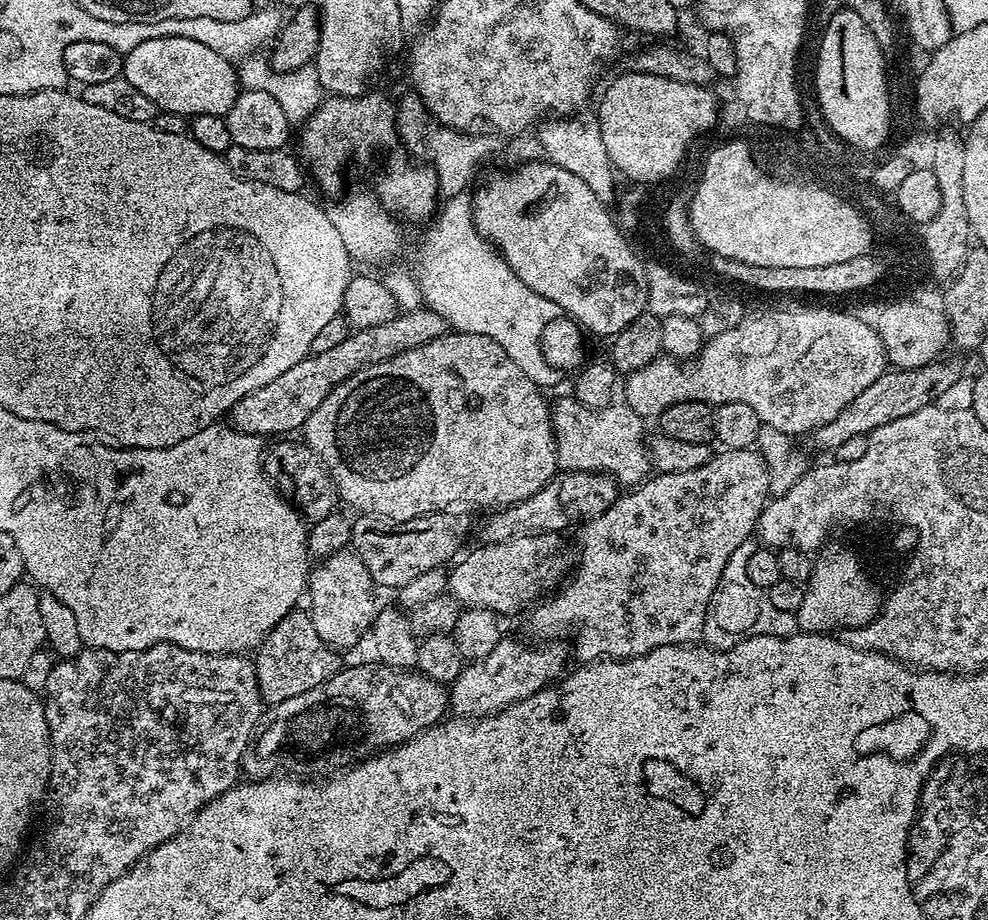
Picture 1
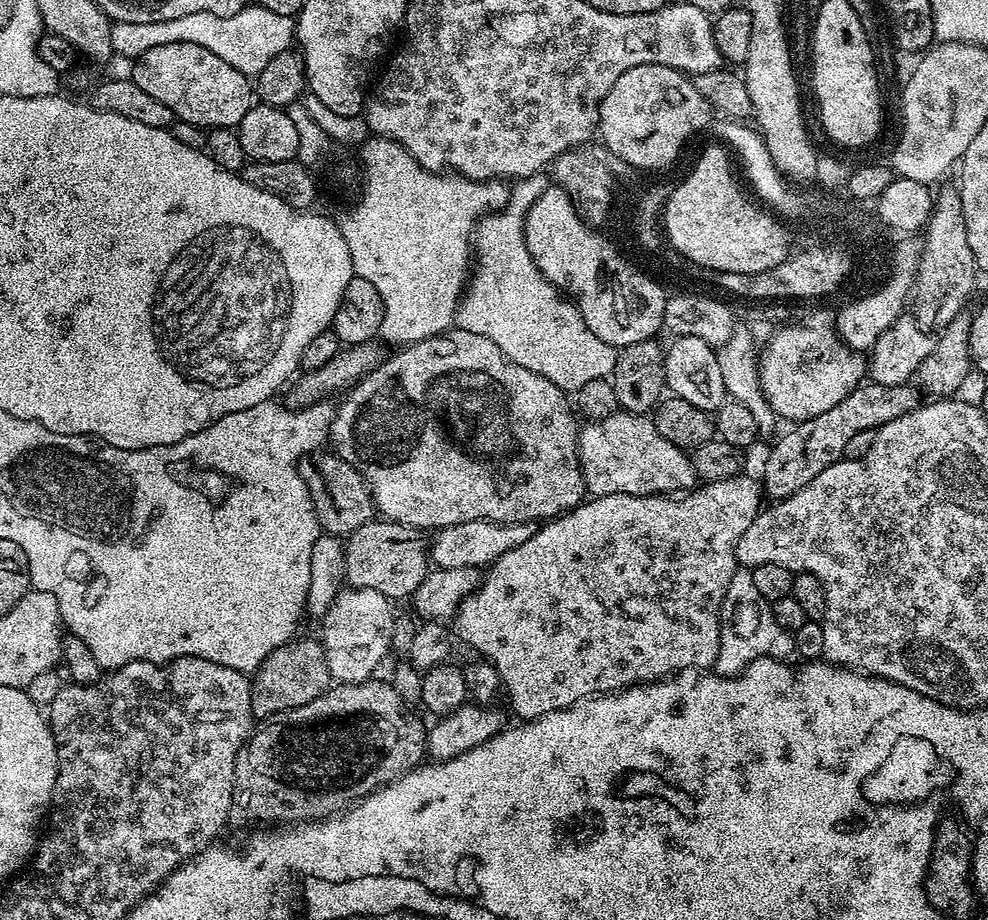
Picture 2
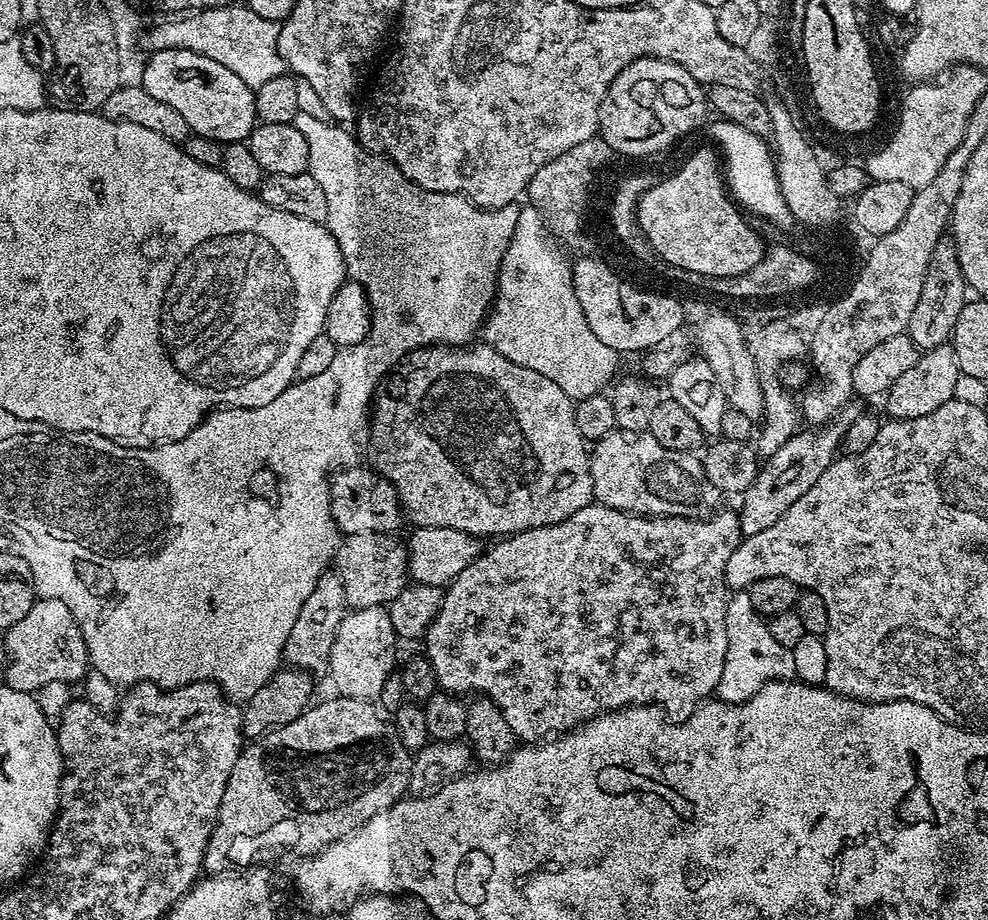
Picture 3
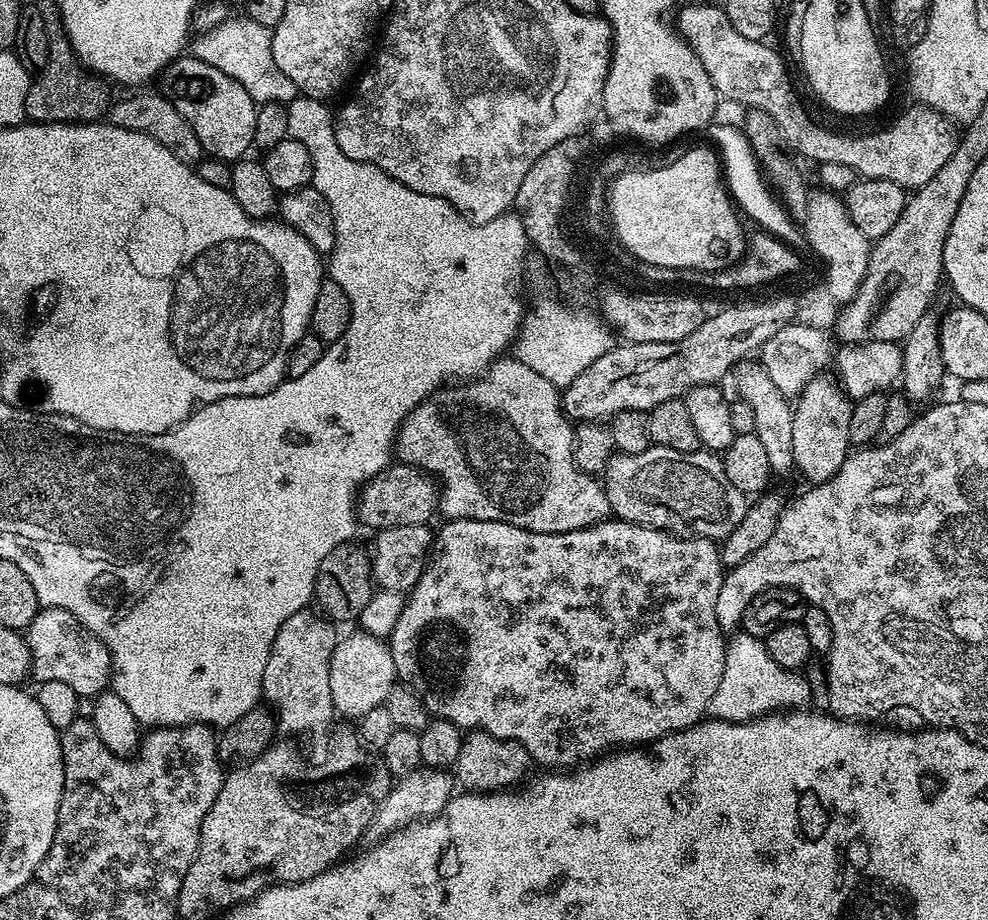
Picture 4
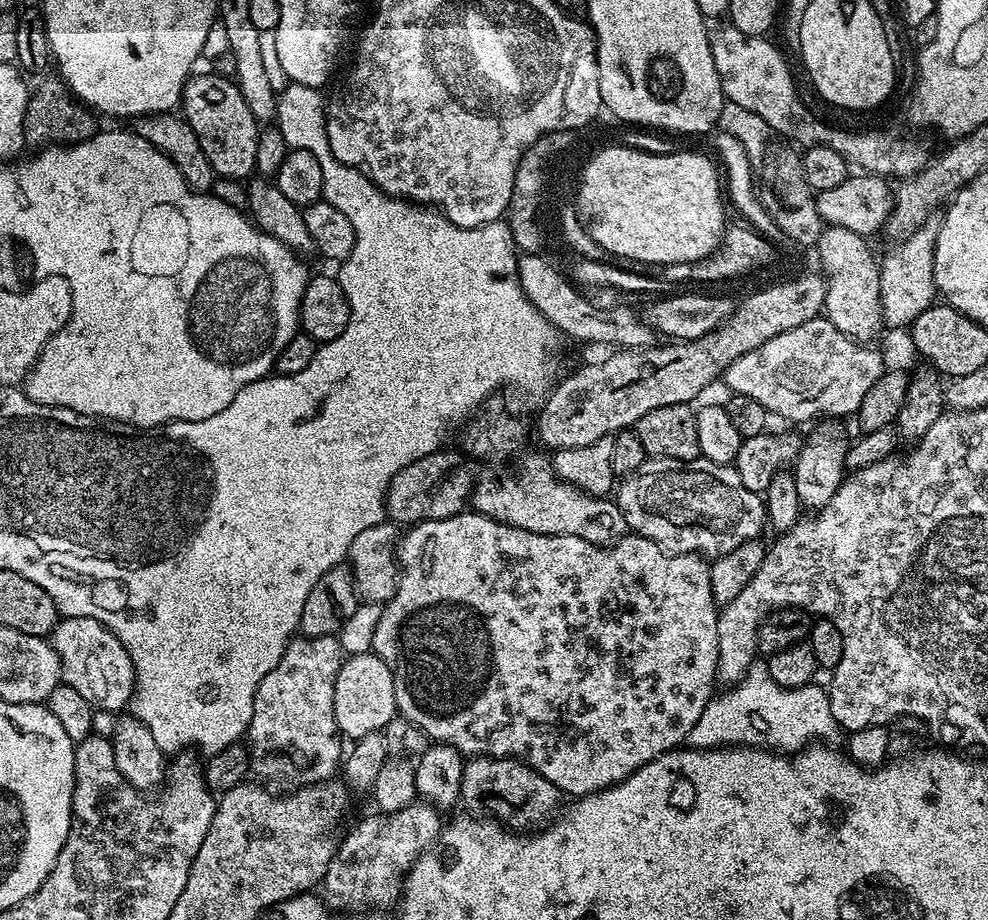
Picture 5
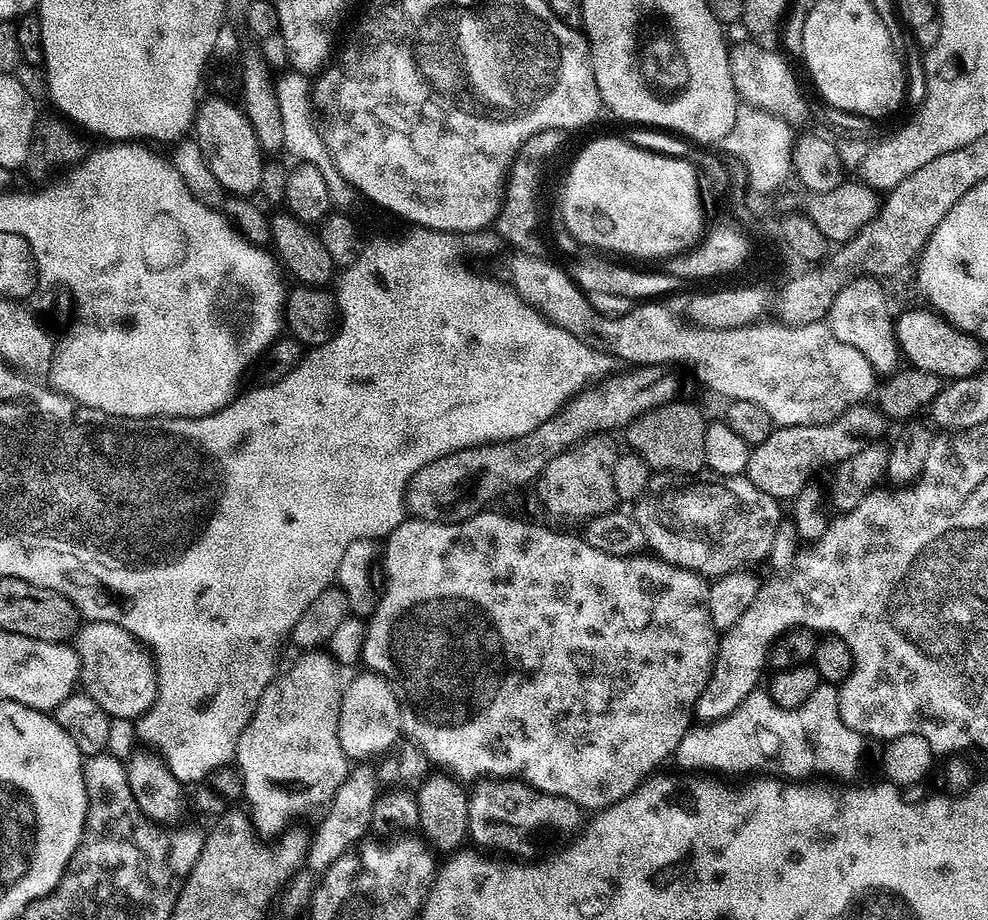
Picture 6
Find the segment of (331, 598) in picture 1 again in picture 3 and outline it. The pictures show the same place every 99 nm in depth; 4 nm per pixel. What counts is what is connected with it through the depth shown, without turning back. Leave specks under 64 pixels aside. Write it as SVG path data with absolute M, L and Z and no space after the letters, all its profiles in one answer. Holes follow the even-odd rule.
M387 607L354 608L345 611L340 619L334 642L330 646L327 675L332 676L335 691L341 696L372 700L384 688L396 656L388 652L398 637L388 617Z

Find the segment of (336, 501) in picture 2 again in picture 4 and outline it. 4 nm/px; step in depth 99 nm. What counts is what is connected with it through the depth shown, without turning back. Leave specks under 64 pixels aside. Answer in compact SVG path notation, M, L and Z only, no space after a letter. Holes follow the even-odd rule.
M403 462L393 463L368 481L358 493L356 515L359 523L371 530L428 524L438 508L438 484L429 473Z

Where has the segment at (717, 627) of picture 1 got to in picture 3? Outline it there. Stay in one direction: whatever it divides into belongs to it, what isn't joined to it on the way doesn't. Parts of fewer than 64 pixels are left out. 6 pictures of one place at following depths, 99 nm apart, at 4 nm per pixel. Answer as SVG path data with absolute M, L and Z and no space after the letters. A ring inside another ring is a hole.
M736 590L729 595L726 606L726 646L726 662L722 670L718 696L727 704L744 704L763 684L769 684L771 680L790 680L796 675L791 651L786 646L781 646L770 634L767 619L760 616L758 610L754 610L754 602L750 602L747 591Z

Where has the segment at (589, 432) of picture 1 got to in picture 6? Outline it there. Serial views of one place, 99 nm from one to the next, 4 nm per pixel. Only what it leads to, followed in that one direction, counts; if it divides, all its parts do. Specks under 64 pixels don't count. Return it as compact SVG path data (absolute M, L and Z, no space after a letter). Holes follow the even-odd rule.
M747 479L716 483L720 484L696 484L693 488L682 489L677 496L660 496L653 504L641 503L640 512L638 511L647 547L653 548L651 551L667 564L677 564L678 567L698 572L705 578L717 578L731 572L748 570L759 560L767 561L782 523L781 501L763 493Z

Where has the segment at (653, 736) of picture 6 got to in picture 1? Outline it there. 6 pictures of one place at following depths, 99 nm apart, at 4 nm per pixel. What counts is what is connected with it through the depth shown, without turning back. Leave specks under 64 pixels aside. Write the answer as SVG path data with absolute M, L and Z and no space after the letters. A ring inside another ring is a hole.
M751 448L734 450L733 452L724 450L713 455L712 460L706 462L706 466L702 466L698 470L661 472L627 492L630 493L626 496L621 495L614 506L610 506L610 510L606 510L606 514L598 514L594 519L579 525L580 565L577 568L575 565L574 575L555 595L537 603L530 612L530 615L532 615L532 632L534 635L540 636L536 638L544 642L552 642L563 637L560 636L563 632L569 632L576 639L574 656L577 656L580 662L595 662L605 658L610 660L632 660L636 656L650 654L650 650L661 648L662 646L674 646L675 644L692 646L703 637L704 623L708 617L708 609L713 607L716 587L722 578L722 570L726 570L726 562L730 558L730 554L734 554L734 550L738 550L738 546L742 546L742 542L746 542L757 531L764 505L770 499L770 469L764 463L764 458L759 451Z

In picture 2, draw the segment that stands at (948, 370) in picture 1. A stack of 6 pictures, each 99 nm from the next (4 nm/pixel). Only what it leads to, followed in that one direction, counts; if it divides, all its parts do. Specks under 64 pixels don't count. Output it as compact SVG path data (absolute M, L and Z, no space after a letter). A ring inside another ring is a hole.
M871 382L861 383L838 406L830 406L809 420L802 420L791 425L792 428L772 448L768 461L764 464L762 475L762 492L773 501L785 500L790 494L802 490L826 466L837 464L844 459L844 451L850 438L858 434L858 430L876 430L886 426L886 422L894 422L894 418L902 418L902 414L910 414L922 403L922 392L915 383L899 384L898 386L882 386Z

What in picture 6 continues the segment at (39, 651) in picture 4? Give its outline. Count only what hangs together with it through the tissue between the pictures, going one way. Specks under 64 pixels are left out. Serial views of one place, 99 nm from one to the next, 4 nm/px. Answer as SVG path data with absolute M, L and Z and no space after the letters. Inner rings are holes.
M93 620L85 623L74 638L80 656L80 676L83 691L88 693L110 717L137 721L151 710L159 693L156 681L156 660L146 645L114 622Z

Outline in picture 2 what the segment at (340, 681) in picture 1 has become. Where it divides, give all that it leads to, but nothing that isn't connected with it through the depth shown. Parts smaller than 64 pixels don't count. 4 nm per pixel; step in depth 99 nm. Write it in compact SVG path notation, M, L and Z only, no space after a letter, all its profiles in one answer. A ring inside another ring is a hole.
M379 678L363 680L357 684L337 683L329 687L314 702L306 702L306 706L294 706L285 712L279 712L273 716L267 717L264 724L255 729L249 735L247 744L243 744L236 755L236 765L234 766L234 782L232 783L232 803L235 811L240 811L248 820L292 820L288 822L304 822L323 820L329 816L337 815L356 803L357 800L363 800L376 789L389 784L391 780L398 779L399 776L405 776L411 772L425 759L426 756L426 724L423 724L416 716L407 716L406 705L400 696L393 690L391 683L384 684Z

